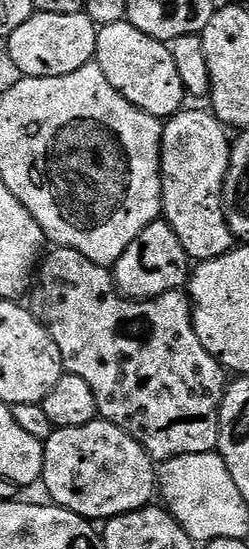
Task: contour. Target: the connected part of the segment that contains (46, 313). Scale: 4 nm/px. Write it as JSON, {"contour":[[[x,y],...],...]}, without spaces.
{"contour":[[[60,246],[51,251],[51,254],[49,251],[41,259],[37,267],[36,277],[28,291],[28,309],[31,314],[38,317],[38,323],[49,332],[52,340],[56,340],[56,348],[60,348],[65,373],[80,376],[80,380],[86,381],[88,388],[92,388],[99,415],[113,426],[121,428],[125,434],[131,434],[154,460],[165,460],[185,454],[215,453],[218,448],[218,407],[222,404],[222,393],[226,390],[228,374],[224,367],[206,351],[204,344],[200,344],[200,336],[196,336],[196,328],[190,315],[189,297],[182,290],[170,290],[159,298],[131,300],[116,289],[113,273],[107,267],[97,266],[92,260],[88,260],[88,256],[67,246]]]}

